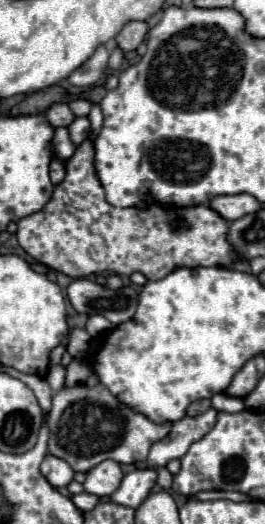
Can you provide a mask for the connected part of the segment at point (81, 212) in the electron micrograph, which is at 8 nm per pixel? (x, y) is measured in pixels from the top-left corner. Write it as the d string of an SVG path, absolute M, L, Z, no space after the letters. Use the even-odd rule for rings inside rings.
M86 138L74 152L74 156L68 160L66 164L66 178L64 182L60 182L56 188L54 188L54 194L50 198L50 202L42 208L42 212L36 212L34 216L26 216L18 222L18 242L20 246L38 262L46 264L48 268L56 270L56 272L62 272L62 274L68 274L70 278L88 278L92 274L102 274L102 272L116 272L116 274L134 274L134 272L142 272L148 280L160 280L162 276L166 276L170 270L174 270L176 266L188 266L188 268L196 268L196 266L214 266L214 268L228 268L230 264L238 262L238 254L234 252L234 246L230 244L228 240L228 226L230 222L226 218L222 218L218 212L214 212L210 206L204 206L204 204L198 204L198 206L164 206L164 204L158 204L158 202L150 202L146 204L144 208L138 208L138 206L130 206L130 208L118 208L118 206L110 206L106 202L106 196L104 196L104 188L98 180L98 174L96 174L96 166L94 166L94 140Z

